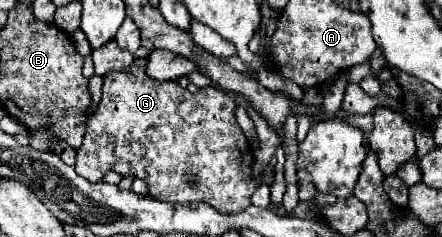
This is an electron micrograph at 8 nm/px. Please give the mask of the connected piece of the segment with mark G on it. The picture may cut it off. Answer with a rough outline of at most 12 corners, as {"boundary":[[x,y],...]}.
{"boundary":[[103,77],[75,171],[157,201],[251,205],[251,145],[225,93]]}

